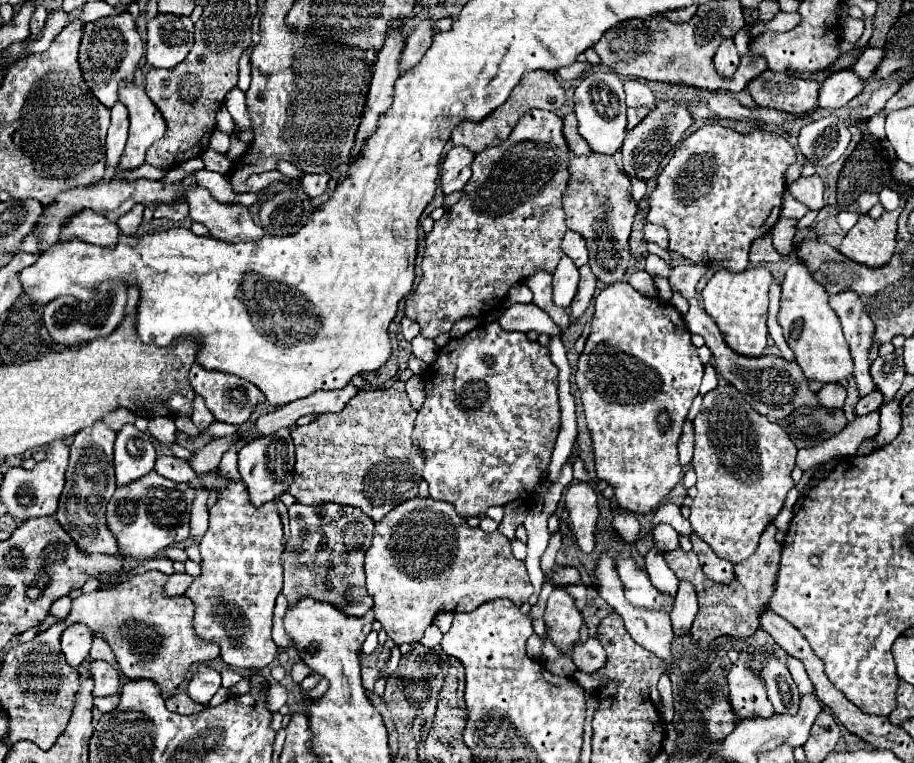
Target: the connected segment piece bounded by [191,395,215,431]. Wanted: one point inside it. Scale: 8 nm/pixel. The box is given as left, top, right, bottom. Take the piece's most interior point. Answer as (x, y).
(202, 419)

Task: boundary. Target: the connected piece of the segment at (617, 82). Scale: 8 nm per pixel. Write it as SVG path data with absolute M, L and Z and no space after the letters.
M597 71L587 75L575 89L575 113L579 119L579 135L587 141L587 145L595 153L615 155L621 149L625 139L625 93L623 93L623 79L611 71Z

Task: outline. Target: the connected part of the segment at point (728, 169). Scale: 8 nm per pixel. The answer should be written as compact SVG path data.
M721 125L701 127L681 143L657 177L647 221L663 225L669 231L669 251L679 253L693 263L723 263L729 271L745 271L753 241L767 235L779 219L785 193L785 171L791 163L795 163L795 149L779 133L755 129L741 135L735 129Z

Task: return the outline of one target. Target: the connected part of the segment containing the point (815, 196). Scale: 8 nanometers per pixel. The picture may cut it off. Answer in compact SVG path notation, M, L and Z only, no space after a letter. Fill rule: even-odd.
M819 175L799 177L797 181L789 183L787 191L797 201L801 201L803 205L807 205L813 211L821 211L825 207L825 203L823 203L823 179Z

